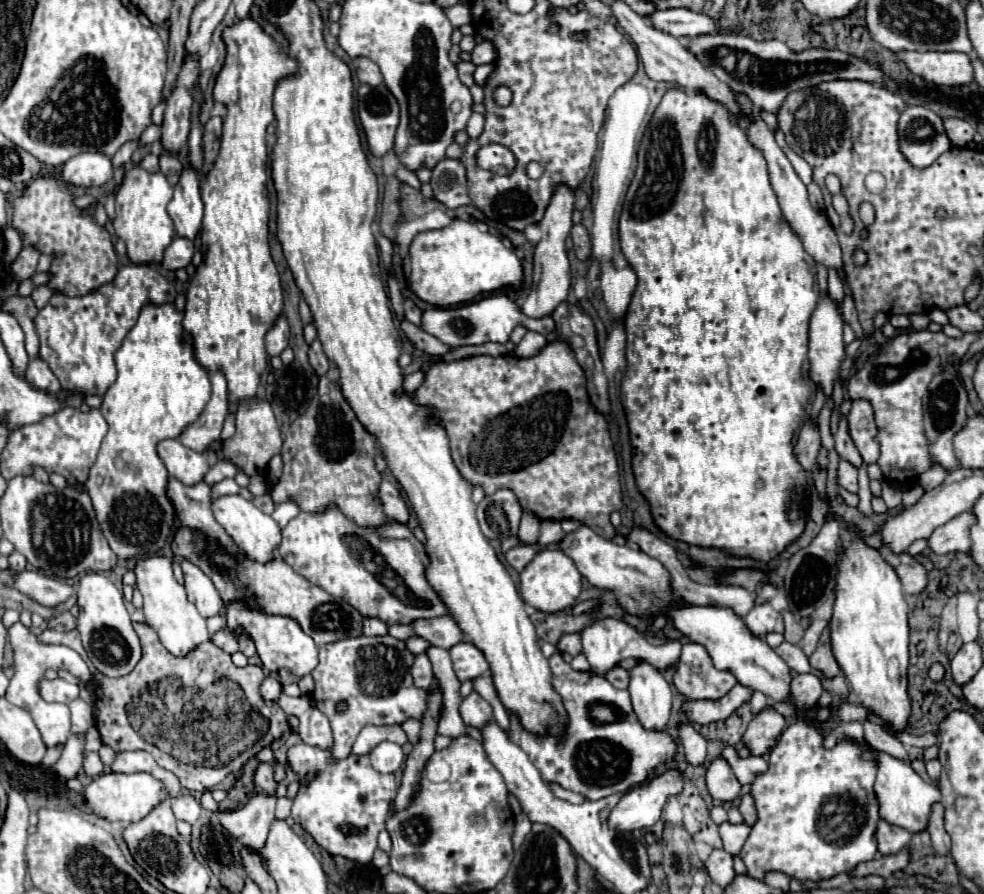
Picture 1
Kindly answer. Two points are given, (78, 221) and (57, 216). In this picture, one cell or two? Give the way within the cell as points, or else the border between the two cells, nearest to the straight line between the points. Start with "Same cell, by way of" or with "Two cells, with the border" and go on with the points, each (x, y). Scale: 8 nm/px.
Same cell, by way of (66, 222)

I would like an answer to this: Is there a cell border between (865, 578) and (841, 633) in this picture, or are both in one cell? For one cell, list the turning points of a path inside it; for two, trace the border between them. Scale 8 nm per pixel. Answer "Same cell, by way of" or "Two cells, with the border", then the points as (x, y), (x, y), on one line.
Same cell, by way of (854, 627)

